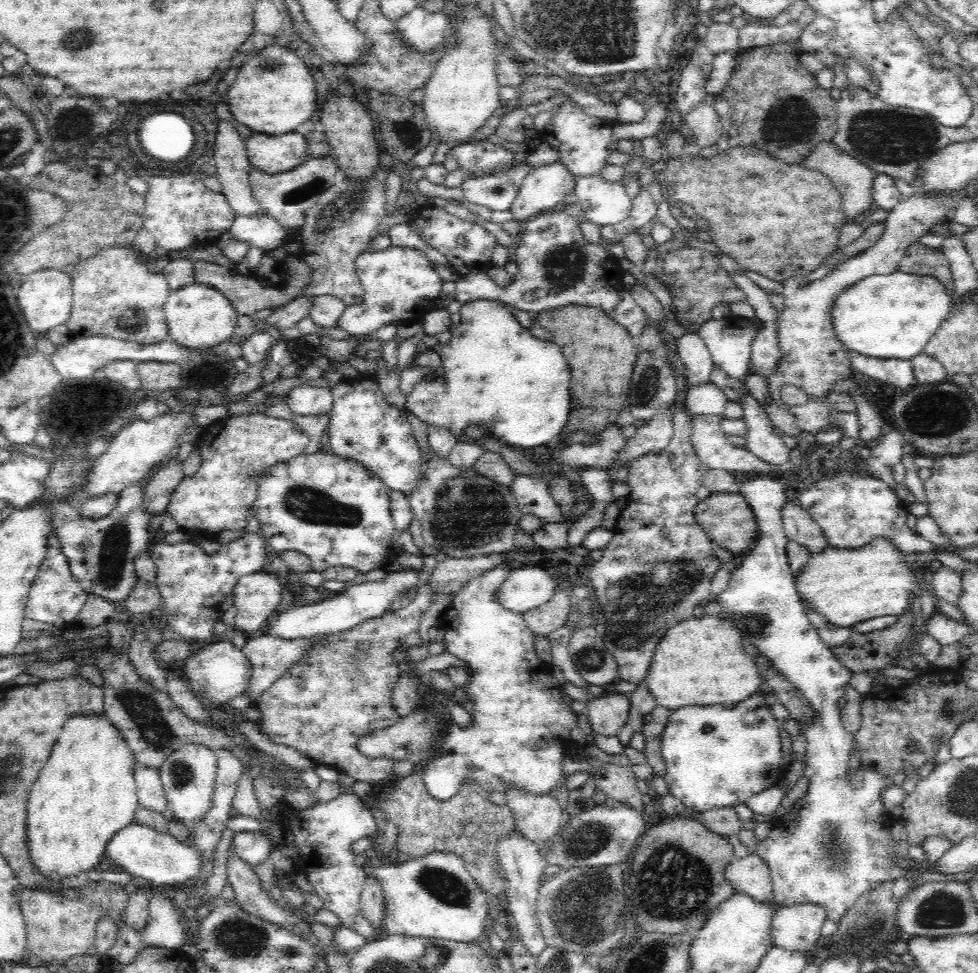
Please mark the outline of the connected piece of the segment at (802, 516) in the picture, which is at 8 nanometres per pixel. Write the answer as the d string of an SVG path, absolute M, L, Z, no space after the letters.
M798 500L783 505L781 519L788 540L802 545L808 551L808 555L820 554L829 546L818 523L800 507Z

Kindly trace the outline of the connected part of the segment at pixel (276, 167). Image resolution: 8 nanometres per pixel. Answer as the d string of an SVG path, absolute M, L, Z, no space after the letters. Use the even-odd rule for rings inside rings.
M284 133L284 136L254 134L245 144L247 157L258 170L276 174L291 171L308 160L306 137Z

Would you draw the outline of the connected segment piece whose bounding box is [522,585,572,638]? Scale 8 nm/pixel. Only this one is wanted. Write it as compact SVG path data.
M557 585L554 596L546 604L523 612L524 622L535 635L549 638L555 630L567 626L571 601L566 591Z

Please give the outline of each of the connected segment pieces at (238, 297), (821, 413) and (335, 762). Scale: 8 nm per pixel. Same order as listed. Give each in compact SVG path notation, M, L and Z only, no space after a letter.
M196 261L194 264L194 279L198 284L206 284L220 292L224 293L224 296L231 300L232 306L236 309L238 314L246 314L246 316L254 316L257 310L262 310L262 308L274 309L282 304L288 304L292 301L294 296L300 295L300 290L309 283L311 272L309 272L309 267L303 262L292 262L291 264L292 272L289 274L287 283L283 288L275 289L268 285L264 285L254 278L245 278L242 275L234 273L231 270L212 264L205 261Z
M912 194L910 197L902 197L896 208L889 214L884 225L886 232L874 246L851 257L846 262L834 266L831 272L820 278L799 287L793 294L782 298L782 310L777 318L777 336L783 359L778 365L776 372L767 378L771 400L776 406L787 410L796 421L796 427L800 432L809 432L815 435L822 430L830 419L830 408L822 401L812 400L804 406L790 407L782 398L781 390L790 385L800 389L808 396L826 396L832 384L836 380L846 379L850 372L850 363L846 357L843 345L837 340L832 322L832 311L835 306L835 298L847 288L860 283L860 280L870 276L880 276L888 273L900 272L900 264L910 244L916 243L922 236L928 235L931 226L945 221L949 213L954 211L946 197L923 196L923 194Z
M512 544L510 550L496 552L484 556L468 556L468 558L450 558L438 561L434 567L430 580L417 590L417 595L411 602L404 602L384 613L382 616L359 624L350 630L336 633L331 637L324 637L318 641L311 650L309 657L294 665L286 676L280 677L261 696L255 700L253 710L254 721L260 733L273 744L280 744L294 749L312 759L316 763L322 763L332 768L343 769L350 778L358 782L378 784L386 777L392 775L394 761L388 758L376 758L369 760L361 756L357 750L358 740L375 730L382 730L397 724L399 715L394 710L392 695L394 686L399 680L400 663L394 659L392 653L399 648L404 648L404 640L408 634L419 630L420 622L424 614L437 596L443 596L452 600L467 586L471 580L481 577L484 573L505 563L512 550L519 550Z

